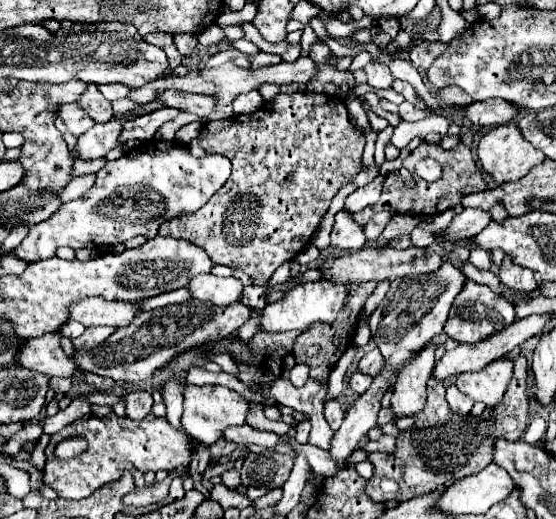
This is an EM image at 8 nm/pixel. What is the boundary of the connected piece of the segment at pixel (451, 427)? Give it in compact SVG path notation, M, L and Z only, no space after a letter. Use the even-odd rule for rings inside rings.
M517 357L513 379L501 399L493 407L493 411L483 411L475 423L475 417L467 415L453 415L445 401L443 391L445 381L435 377L427 383L427 405L421 415L415 415L415 427L411 431L401 431L397 439L397 447L393 455L387 453L371 453L369 461L373 463L373 477L367 481L367 495L373 501L409 501L417 495L431 493L441 485L451 485L465 475L475 475L483 467L491 463L489 459L489 443L493 439L503 437L509 441L517 441L527 429L527 409L529 409L529 395L527 395L527 359Z

